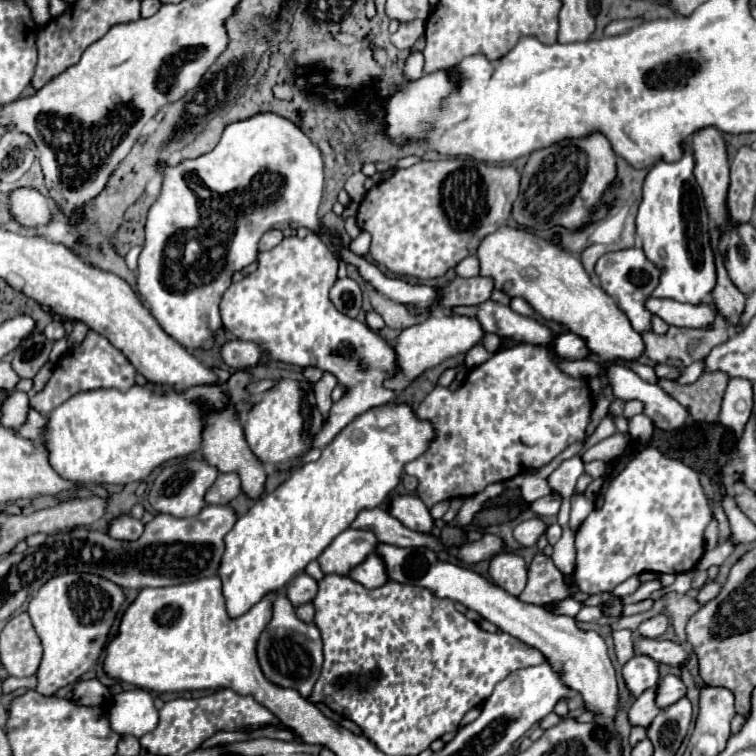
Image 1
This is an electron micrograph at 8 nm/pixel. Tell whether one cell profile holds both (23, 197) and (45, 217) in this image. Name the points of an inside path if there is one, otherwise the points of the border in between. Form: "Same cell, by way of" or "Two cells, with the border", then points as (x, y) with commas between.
Same cell, by way of (34, 206)

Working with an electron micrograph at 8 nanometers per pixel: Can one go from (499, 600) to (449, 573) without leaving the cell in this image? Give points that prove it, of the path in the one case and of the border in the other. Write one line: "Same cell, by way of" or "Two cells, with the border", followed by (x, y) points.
Same cell, by way of (478, 583)

